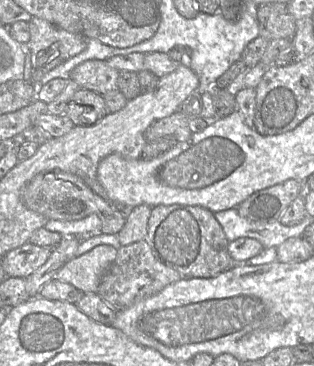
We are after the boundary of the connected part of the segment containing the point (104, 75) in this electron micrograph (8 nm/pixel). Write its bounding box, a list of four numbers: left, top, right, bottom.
[70,60,119,96]

